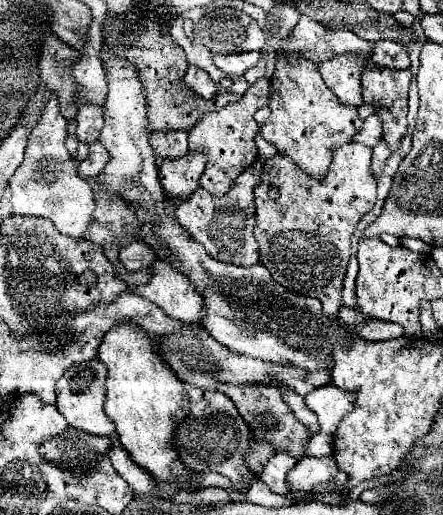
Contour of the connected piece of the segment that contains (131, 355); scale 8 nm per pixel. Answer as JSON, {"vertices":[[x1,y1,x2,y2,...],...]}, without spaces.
{"vertices":[[128,323,116,325,104,335,98,359,108,369,104,411,114,421,120,445,126,449,130,459,148,471,158,483,176,485,180,491,200,491,202,487,196,485,196,471,188,469,180,461,172,433,188,415,188,385,168,371,168,365,164,365,156,355,152,337]]}

